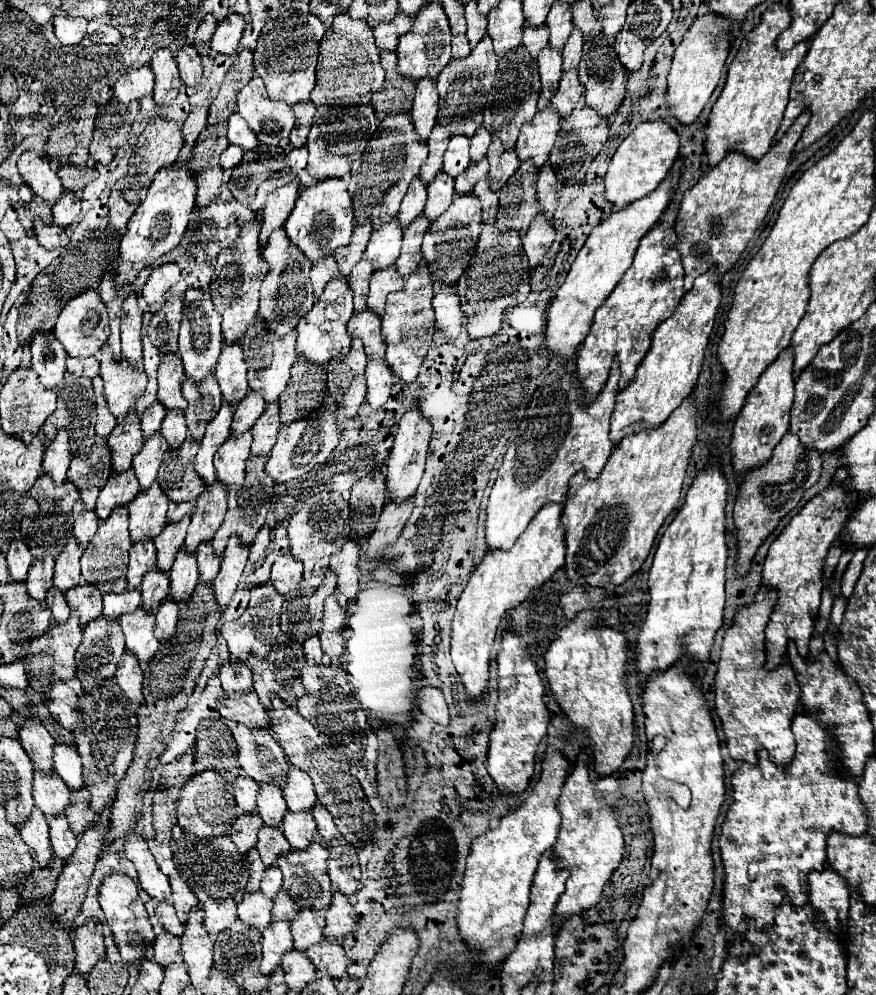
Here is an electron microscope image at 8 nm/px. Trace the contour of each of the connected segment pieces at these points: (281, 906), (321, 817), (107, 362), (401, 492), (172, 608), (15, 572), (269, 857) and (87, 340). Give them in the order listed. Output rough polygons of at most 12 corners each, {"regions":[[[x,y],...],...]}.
{"regions":[[[279,891],[273,899],[273,919],[293,921],[299,905],[289,893]],[[319,801],[313,817],[321,833],[319,845],[327,847],[339,839],[339,831]],[[101,351],[109,411],[121,421],[145,391],[141,367]],[[419,403],[395,435],[387,491],[407,501],[425,471],[431,423]],[[167,595],[157,609],[159,641],[175,631],[177,603]],[[15,539],[7,553],[11,579],[25,581],[31,551]],[[279,827],[259,829],[257,851],[265,865],[291,849]],[[97,291],[73,297],[55,323],[71,357],[95,355],[109,337]]]}

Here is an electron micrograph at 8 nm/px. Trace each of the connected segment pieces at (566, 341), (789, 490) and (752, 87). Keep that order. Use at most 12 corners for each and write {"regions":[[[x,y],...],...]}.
{"regions":[[[671,177],[589,235],[547,307],[545,347],[575,357],[595,311],[671,199]],[[783,437],[735,501],[739,577],[821,475],[821,457]],[[781,3],[729,65],[705,127],[707,169],[733,149],[761,159],[807,41],[787,53]]]}

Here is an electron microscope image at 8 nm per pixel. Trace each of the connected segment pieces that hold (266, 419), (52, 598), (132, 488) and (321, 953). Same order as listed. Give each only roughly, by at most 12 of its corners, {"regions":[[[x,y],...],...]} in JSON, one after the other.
{"regions":[[[269,403],[251,427],[251,455],[267,455],[281,421],[279,403]],[[55,585],[47,591],[47,607],[55,623],[67,621],[71,609]],[[133,469],[109,477],[95,513],[103,521],[139,493]],[[337,939],[307,949],[317,971],[339,979],[349,959]]]}

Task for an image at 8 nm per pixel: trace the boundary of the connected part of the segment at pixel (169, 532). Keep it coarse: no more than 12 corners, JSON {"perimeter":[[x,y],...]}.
{"perimeter":[[191,515],[155,537],[157,569],[169,571],[185,541]]}

